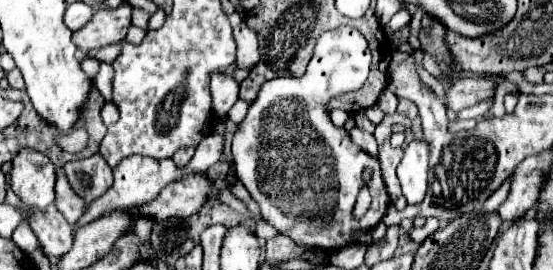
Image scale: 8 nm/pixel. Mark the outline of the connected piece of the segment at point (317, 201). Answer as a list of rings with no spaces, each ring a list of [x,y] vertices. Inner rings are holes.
[[[340,25],[338,29],[322,33],[316,43],[316,49],[308,63],[306,73],[296,79],[276,77],[272,81],[266,81],[260,87],[258,97],[252,101],[246,119],[238,125],[234,133],[232,157],[236,163],[238,179],[250,191],[252,199],[260,205],[262,217],[272,227],[276,227],[282,235],[288,235],[302,247],[342,249],[350,245],[352,243],[350,235],[358,229],[366,231],[378,225],[390,203],[390,197],[382,183],[378,159],[370,157],[358,145],[354,145],[350,139],[350,133],[344,127],[336,127],[330,121],[330,111],[326,109],[330,99],[344,95],[344,93],[358,91],[366,83],[370,75],[370,63],[372,63],[372,55],[368,49],[368,41],[356,27]],[[352,69],[358,69],[358,77],[352,73]],[[366,169],[372,171],[370,181],[362,177]],[[364,187],[372,195],[372,205],[362,219],[354,219],[352,209],[354,209],[358,193]]]

